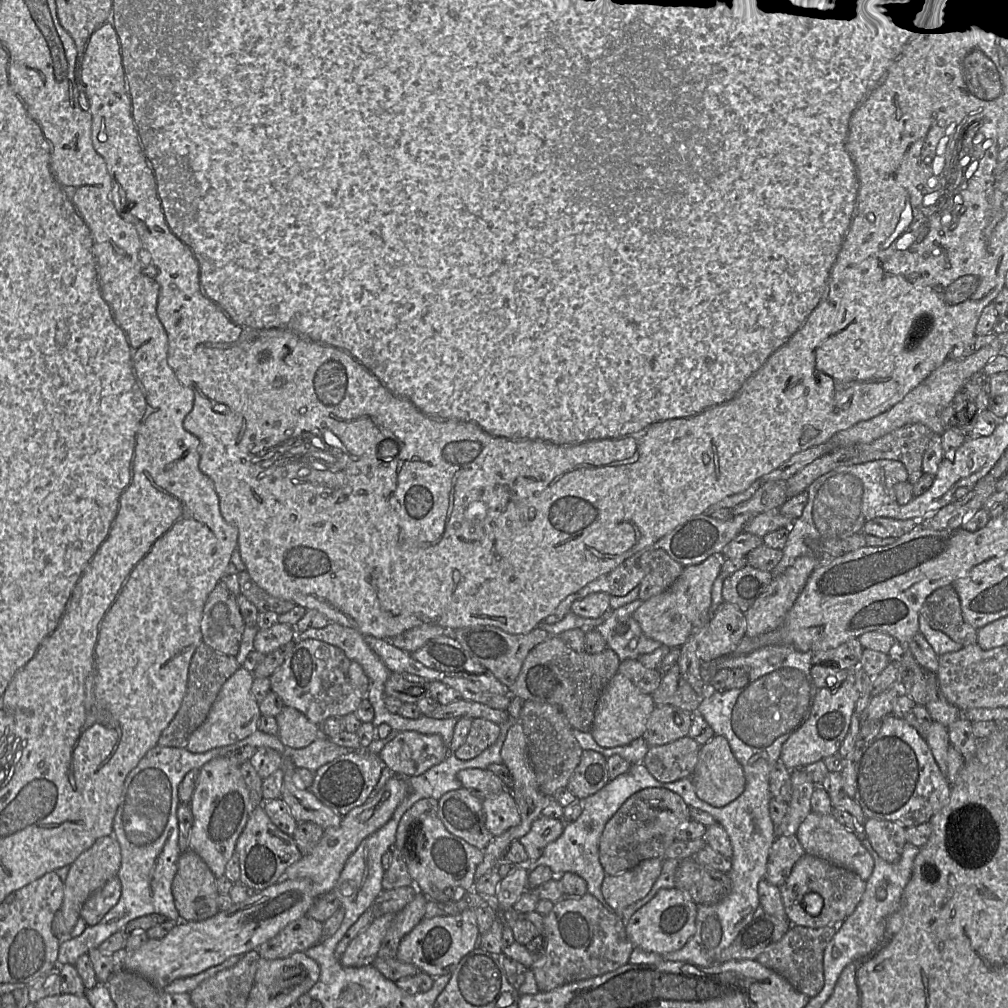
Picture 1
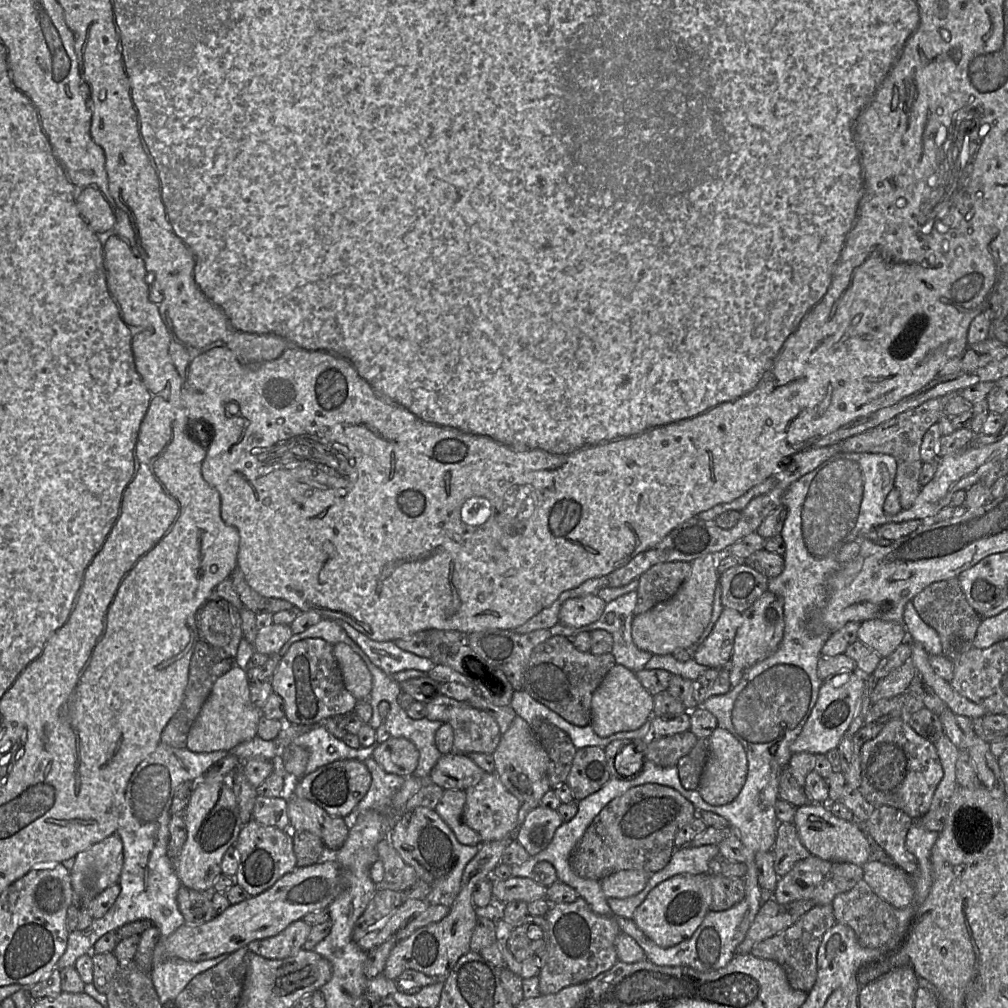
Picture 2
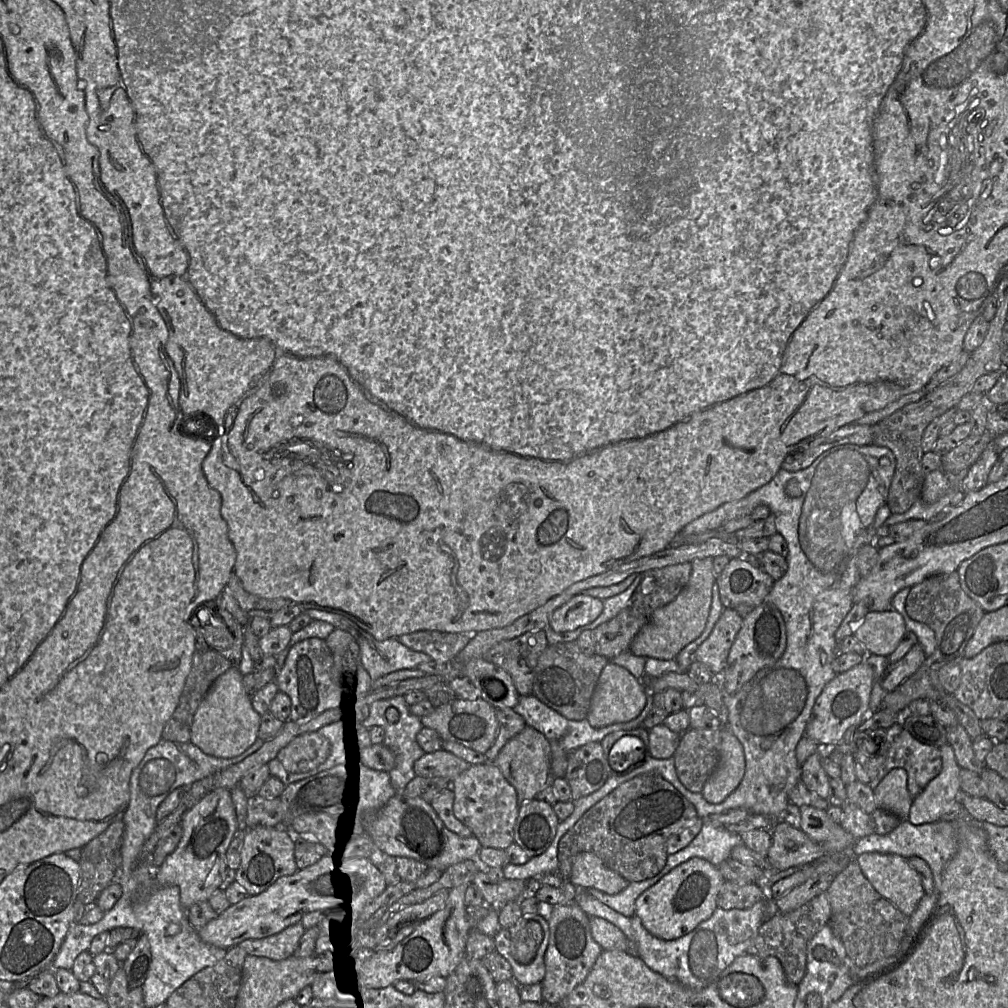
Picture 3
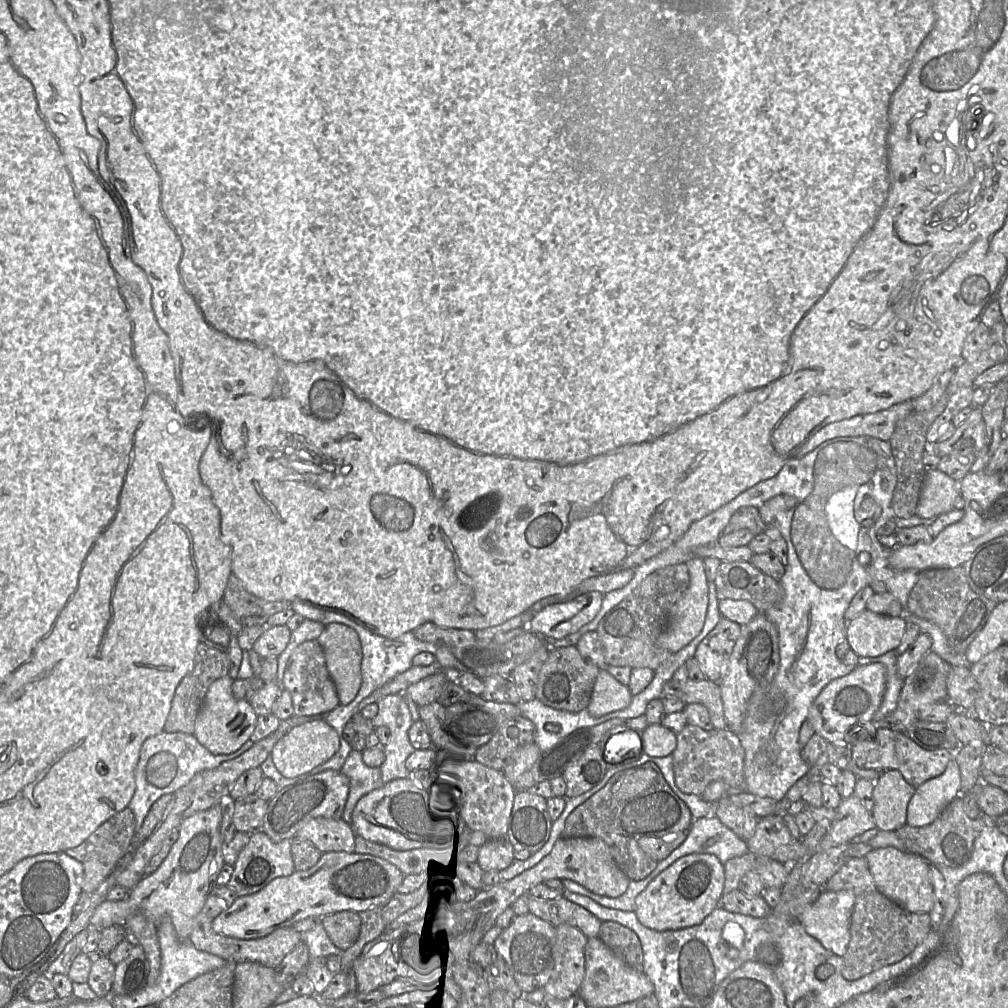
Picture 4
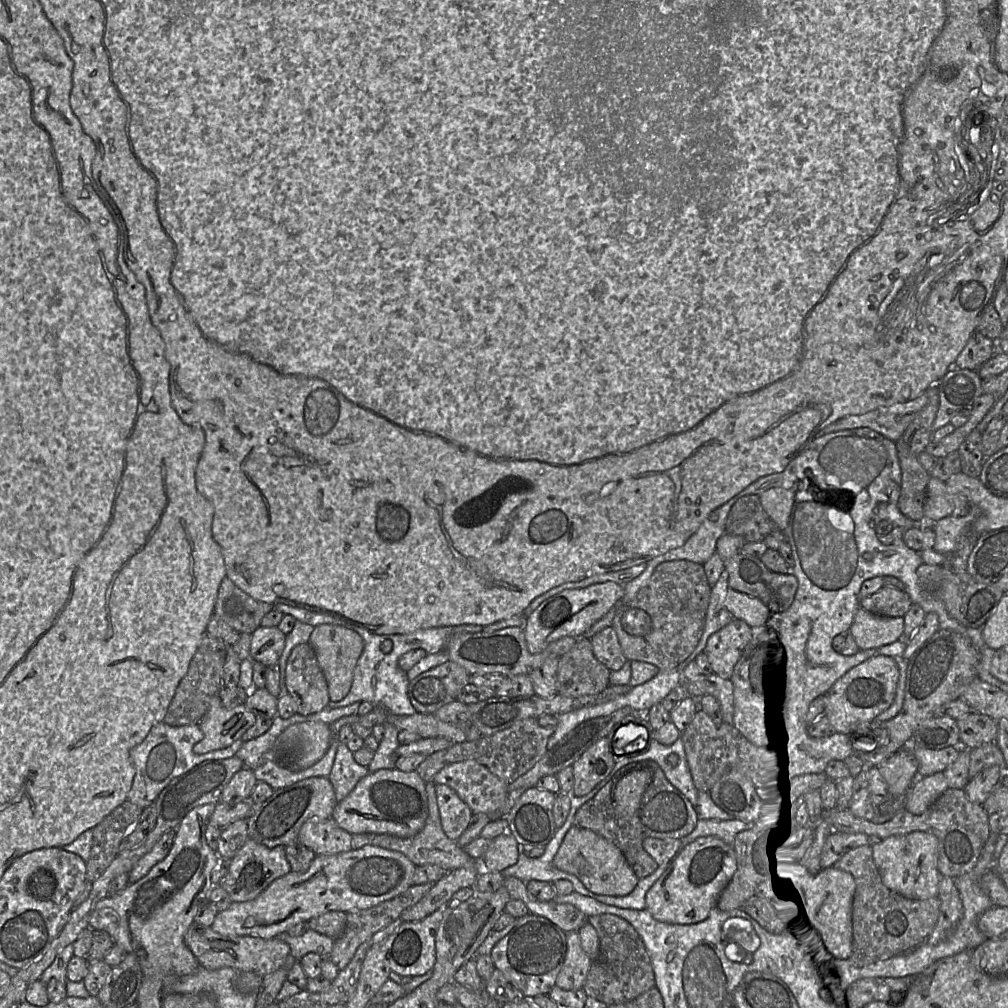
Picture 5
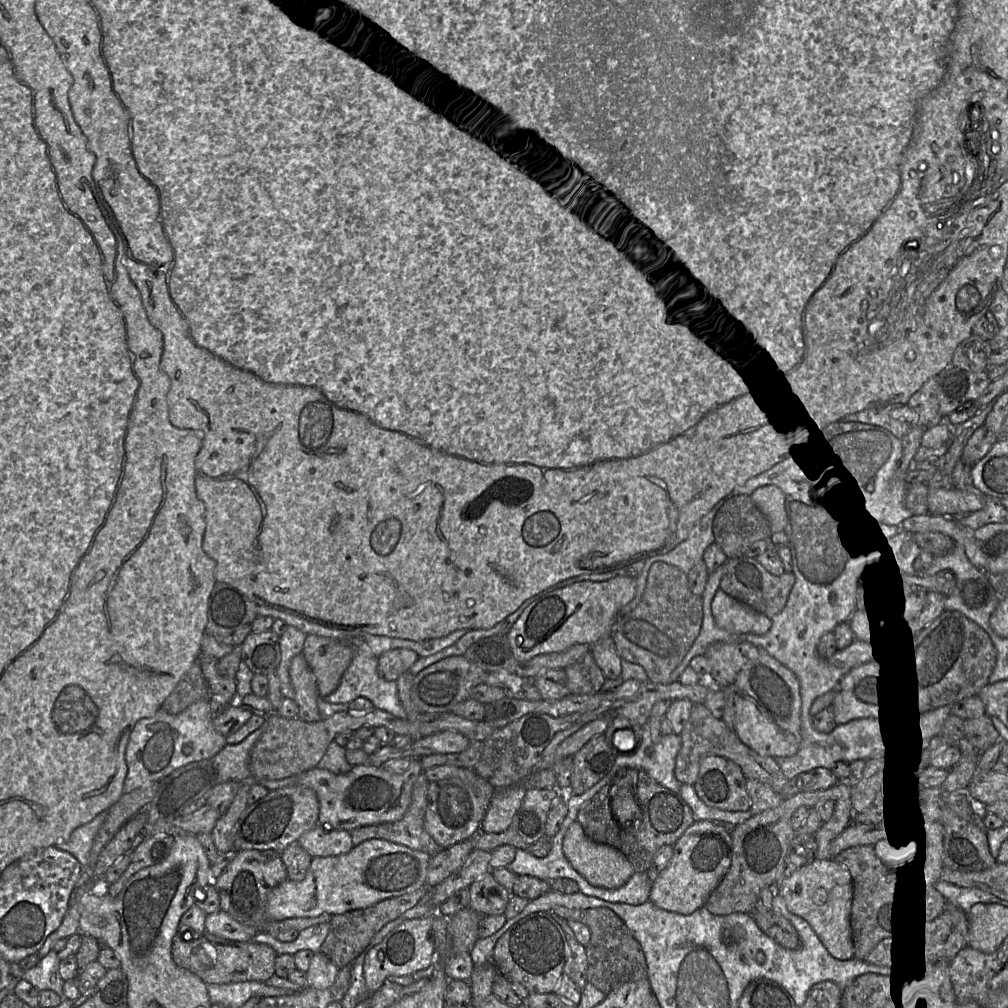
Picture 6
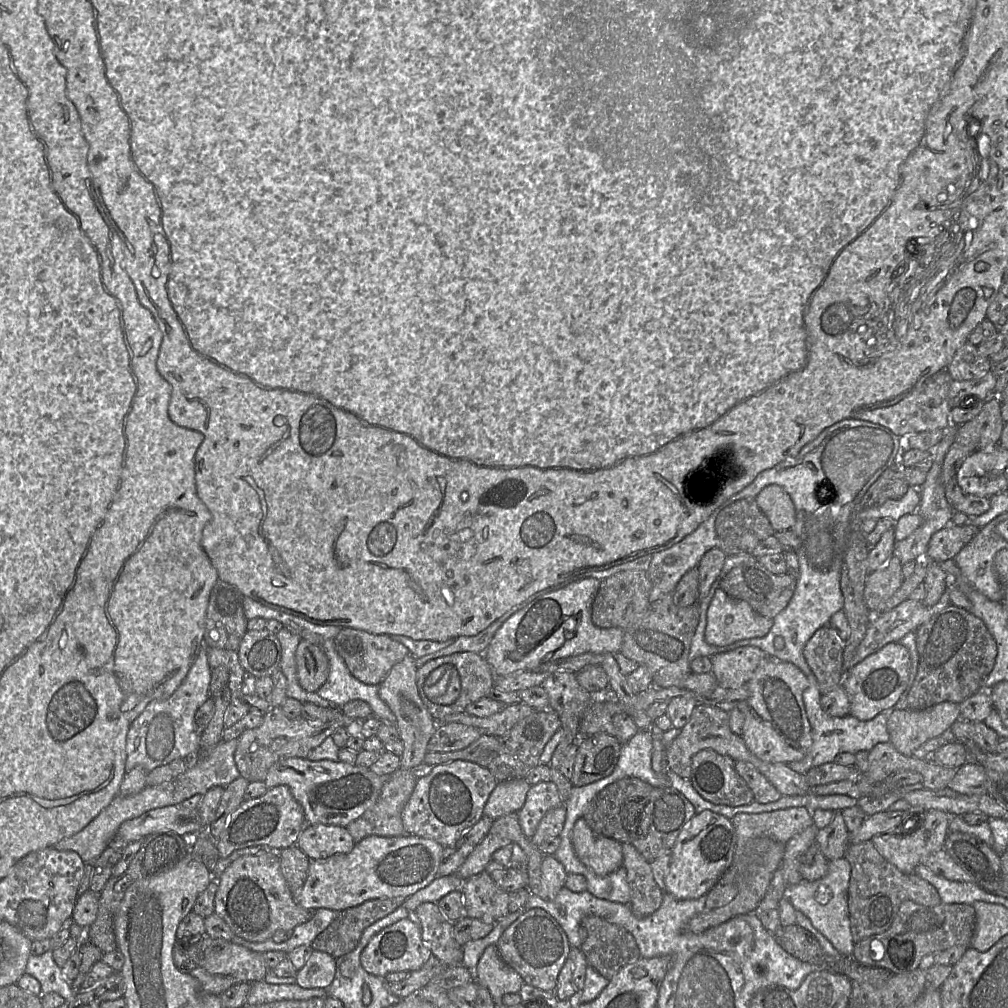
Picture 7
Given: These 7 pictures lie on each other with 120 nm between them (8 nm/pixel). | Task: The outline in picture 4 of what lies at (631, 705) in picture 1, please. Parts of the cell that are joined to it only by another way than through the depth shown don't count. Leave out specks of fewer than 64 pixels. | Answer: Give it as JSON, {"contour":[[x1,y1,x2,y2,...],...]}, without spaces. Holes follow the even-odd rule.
{"contour":[[600,670,587,710,593,717,602,717,627,708,632,697,628,685,620,683,608,670]]}

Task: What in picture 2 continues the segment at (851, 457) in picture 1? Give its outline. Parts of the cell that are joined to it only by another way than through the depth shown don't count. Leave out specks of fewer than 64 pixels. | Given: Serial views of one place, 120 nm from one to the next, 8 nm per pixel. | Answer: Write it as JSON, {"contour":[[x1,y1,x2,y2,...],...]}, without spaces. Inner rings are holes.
{"contour":[[958,393,930,399,916,408,907,410,892,419,879,424,861,434,852,436,840,443,841,452,878,453,892,456,897,464,894,488,899,491,900,504,903,509,912,506,920,492,919,477,922,468,920,446,926,431,945,415,945,406]]}

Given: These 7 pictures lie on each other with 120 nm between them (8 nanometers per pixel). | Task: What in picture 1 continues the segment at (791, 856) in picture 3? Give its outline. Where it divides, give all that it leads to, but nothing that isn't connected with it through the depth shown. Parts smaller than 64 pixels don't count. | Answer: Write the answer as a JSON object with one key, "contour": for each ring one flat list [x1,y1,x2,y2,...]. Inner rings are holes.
{"contour":[[795,835,776,837,770,849,764,879,779,887,804,854,806,853]]}

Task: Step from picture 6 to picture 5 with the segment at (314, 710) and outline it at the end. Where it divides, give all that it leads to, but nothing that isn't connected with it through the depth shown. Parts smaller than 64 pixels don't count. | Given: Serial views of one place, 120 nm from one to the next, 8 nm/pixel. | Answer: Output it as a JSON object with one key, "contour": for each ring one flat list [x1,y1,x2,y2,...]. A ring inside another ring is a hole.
{"contour":[[309,643,292,649,286,663,285,683,297,714,320,712,330,702,326,679]]}

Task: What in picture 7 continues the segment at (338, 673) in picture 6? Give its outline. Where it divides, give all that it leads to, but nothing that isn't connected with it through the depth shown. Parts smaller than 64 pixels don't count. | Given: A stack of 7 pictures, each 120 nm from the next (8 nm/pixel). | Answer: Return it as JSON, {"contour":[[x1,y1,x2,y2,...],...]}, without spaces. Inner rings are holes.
{"contour":[[301,640,296,649,295,661,301,687,316,692,329,674,329,661,323,650,307,640]]}

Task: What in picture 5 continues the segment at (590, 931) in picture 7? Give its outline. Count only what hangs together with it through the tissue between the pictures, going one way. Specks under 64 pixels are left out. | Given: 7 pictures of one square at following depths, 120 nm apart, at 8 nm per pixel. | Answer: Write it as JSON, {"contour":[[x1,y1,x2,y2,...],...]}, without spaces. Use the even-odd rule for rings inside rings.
{"contour":[[604,913,588,916,599,938,598,955,592,959,583,991,606,1005,634,1001,644,992,655,987,652,962,645,944,635,928,625,919,614,914]]}

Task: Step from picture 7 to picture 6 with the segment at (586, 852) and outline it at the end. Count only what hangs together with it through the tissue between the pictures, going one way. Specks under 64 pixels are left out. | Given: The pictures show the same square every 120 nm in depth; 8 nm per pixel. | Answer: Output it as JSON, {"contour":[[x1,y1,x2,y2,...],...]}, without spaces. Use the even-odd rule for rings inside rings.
{"contour":[[576,820,569,825,564,835,562,851,571,866,596,887,620,888,634,873,632,865,622,852,611,846,591,841,586,837,581,825]]}

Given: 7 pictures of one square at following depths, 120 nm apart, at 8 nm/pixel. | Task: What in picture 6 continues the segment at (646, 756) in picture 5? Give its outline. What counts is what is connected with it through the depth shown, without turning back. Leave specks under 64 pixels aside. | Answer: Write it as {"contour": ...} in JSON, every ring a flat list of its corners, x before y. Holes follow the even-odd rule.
{"contour":[[671,733,662,736,658,743,650,741,649,746,651,754,646,774,661,786,679,793,682,783,676,779,674,768,681,748,681,737]]}

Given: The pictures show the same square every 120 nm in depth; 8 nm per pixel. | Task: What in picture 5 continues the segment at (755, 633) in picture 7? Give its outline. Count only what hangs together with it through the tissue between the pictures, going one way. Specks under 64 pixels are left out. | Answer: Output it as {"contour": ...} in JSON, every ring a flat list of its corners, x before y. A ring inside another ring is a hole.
{"contour":[[728,589,724,607,733,619,744,621,751,629,760,630,770,619,767,607,757,598]]}

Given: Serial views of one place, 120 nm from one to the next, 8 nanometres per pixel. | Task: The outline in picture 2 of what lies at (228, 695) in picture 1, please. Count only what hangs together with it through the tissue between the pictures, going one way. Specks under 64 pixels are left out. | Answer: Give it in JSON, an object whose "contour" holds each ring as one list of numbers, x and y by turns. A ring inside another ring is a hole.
{"contour":[[233,667,219,677,203,704,187,736,186,747,192,752,213,752,230,750,240,743,249,741,257,734,262,710,253,705,250,699,250,684,246,670]]}

